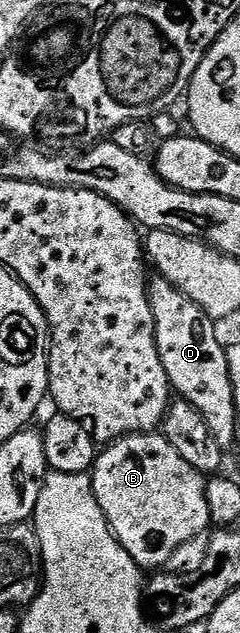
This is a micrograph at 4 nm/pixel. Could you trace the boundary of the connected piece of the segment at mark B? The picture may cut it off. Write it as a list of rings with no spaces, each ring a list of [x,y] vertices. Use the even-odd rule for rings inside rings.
[[[165,433],[127,434],[126,437],[109,443],[103,450],[106,451],[97,455],[92,471],[94,495],[108,520],[110,531],[118,537],[118,542],[128,552],[128,556],[132,556],[138,567],[165,567],[162,565],[181,546],[188,545],[193,538],[198,538],[206,529],[211,529],[206,499],[207,479],[176,452]]]

